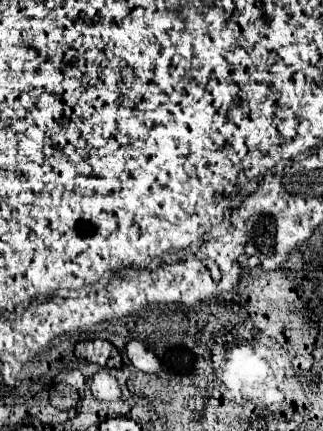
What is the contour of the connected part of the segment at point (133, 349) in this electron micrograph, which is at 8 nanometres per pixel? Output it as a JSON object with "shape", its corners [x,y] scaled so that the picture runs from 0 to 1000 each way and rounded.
{"shape":[[[409,787],[390,800],[390,824],[409,838],[409,847],[446,865],[483,865],[495,856],[495,838],[483,833],[483,824],[427,787]]]}

